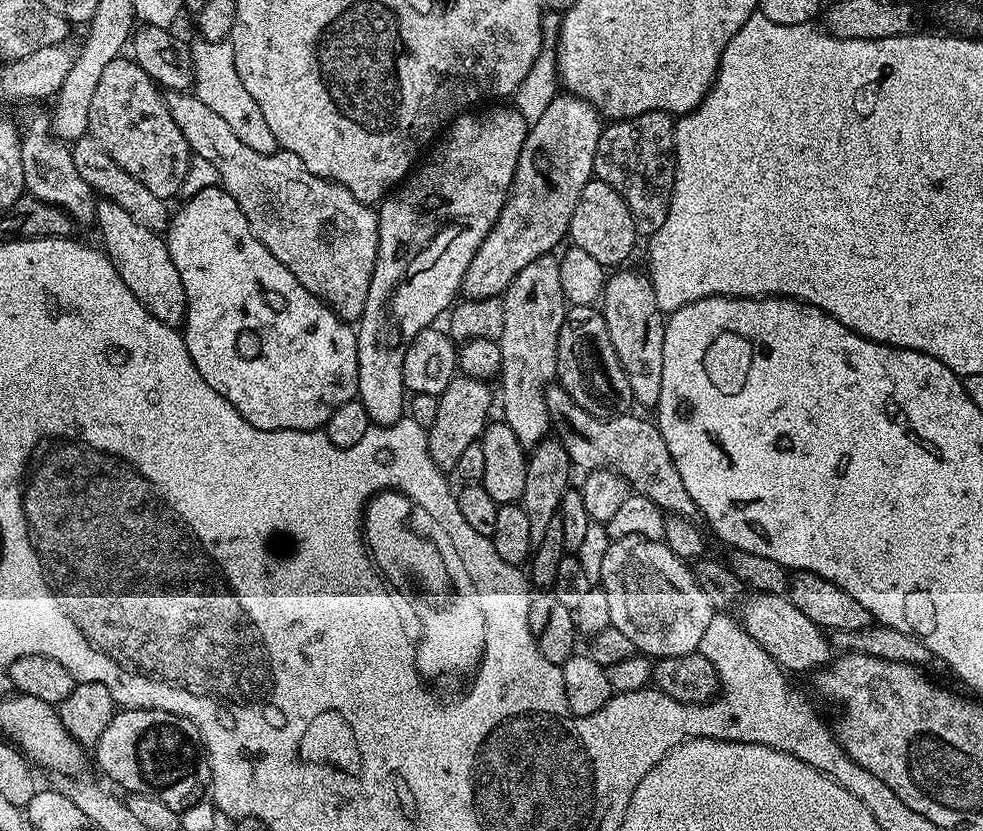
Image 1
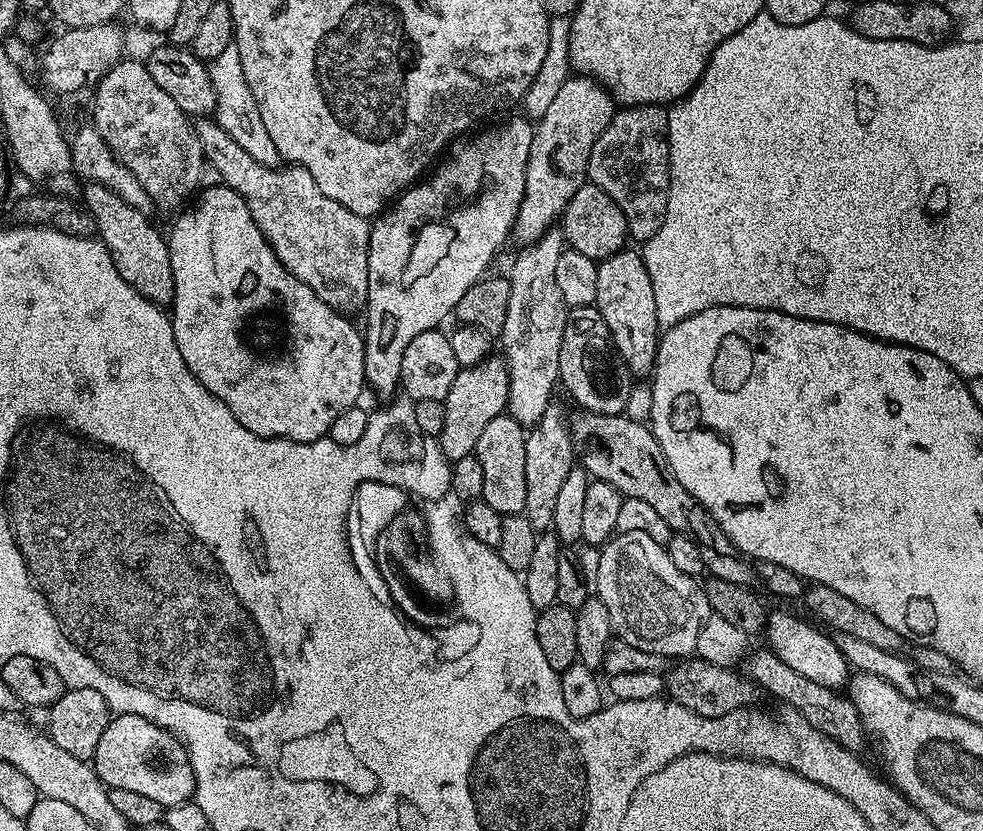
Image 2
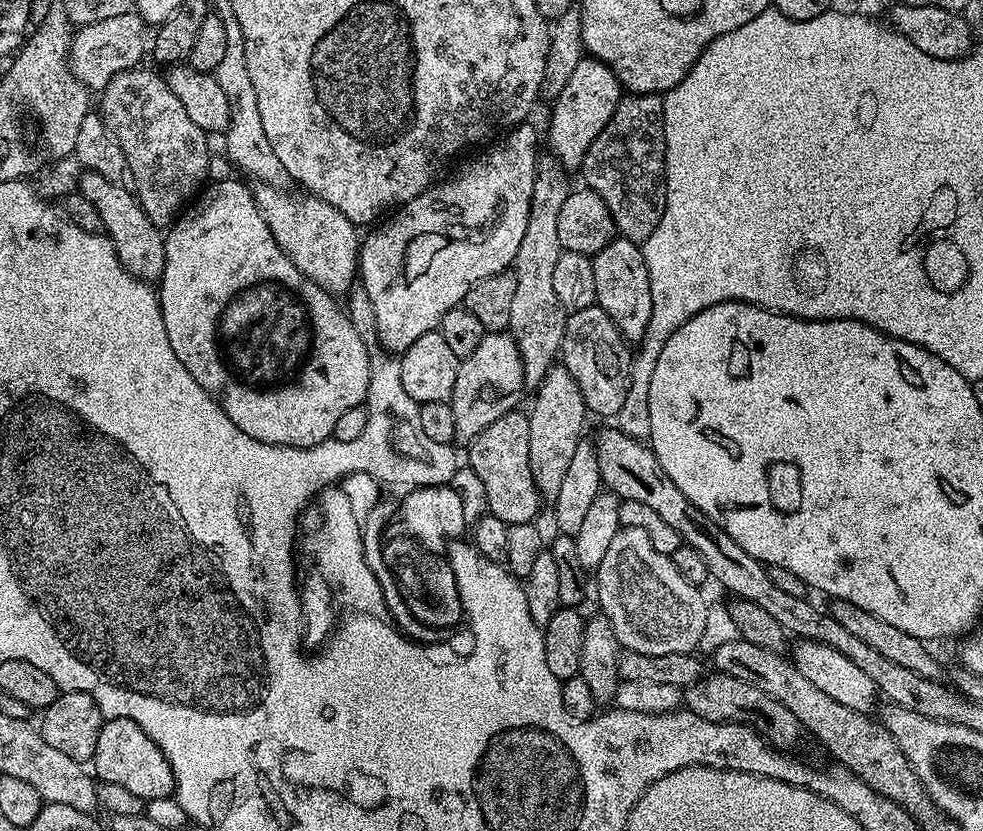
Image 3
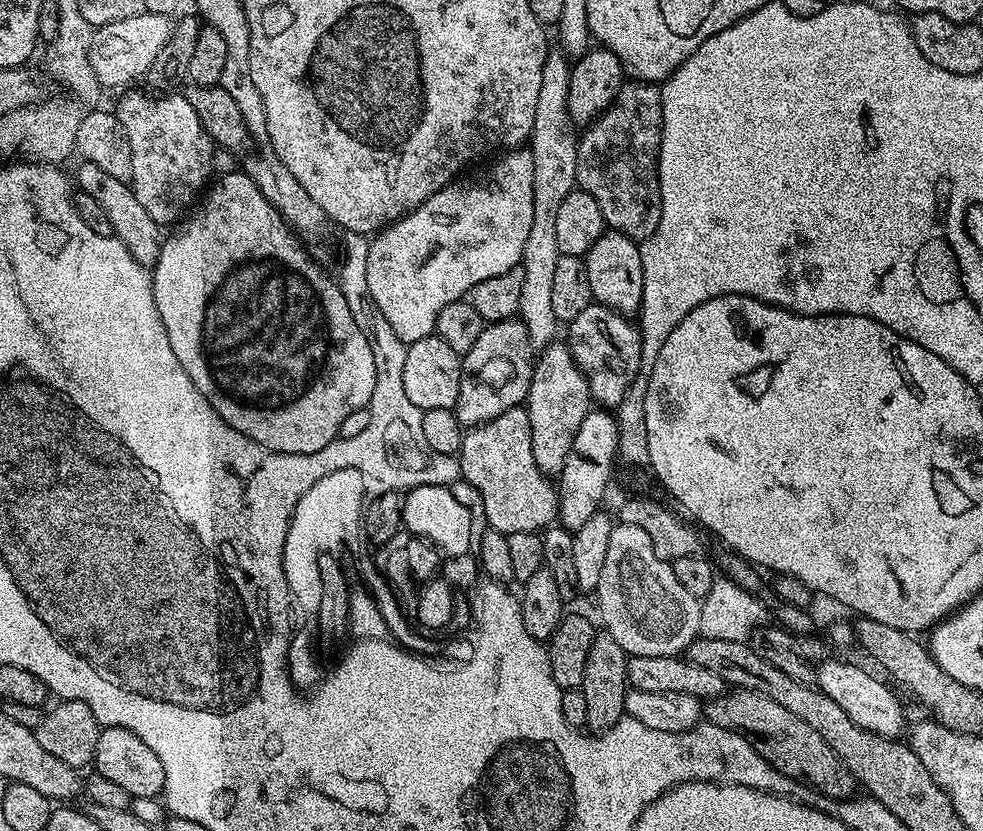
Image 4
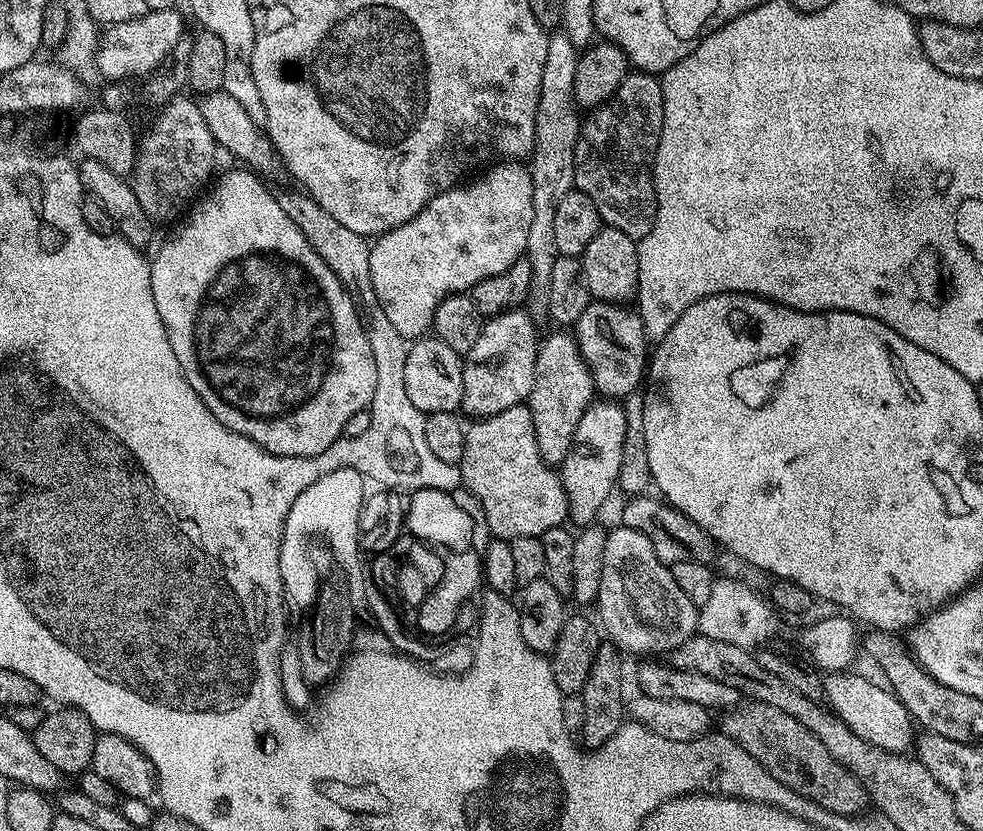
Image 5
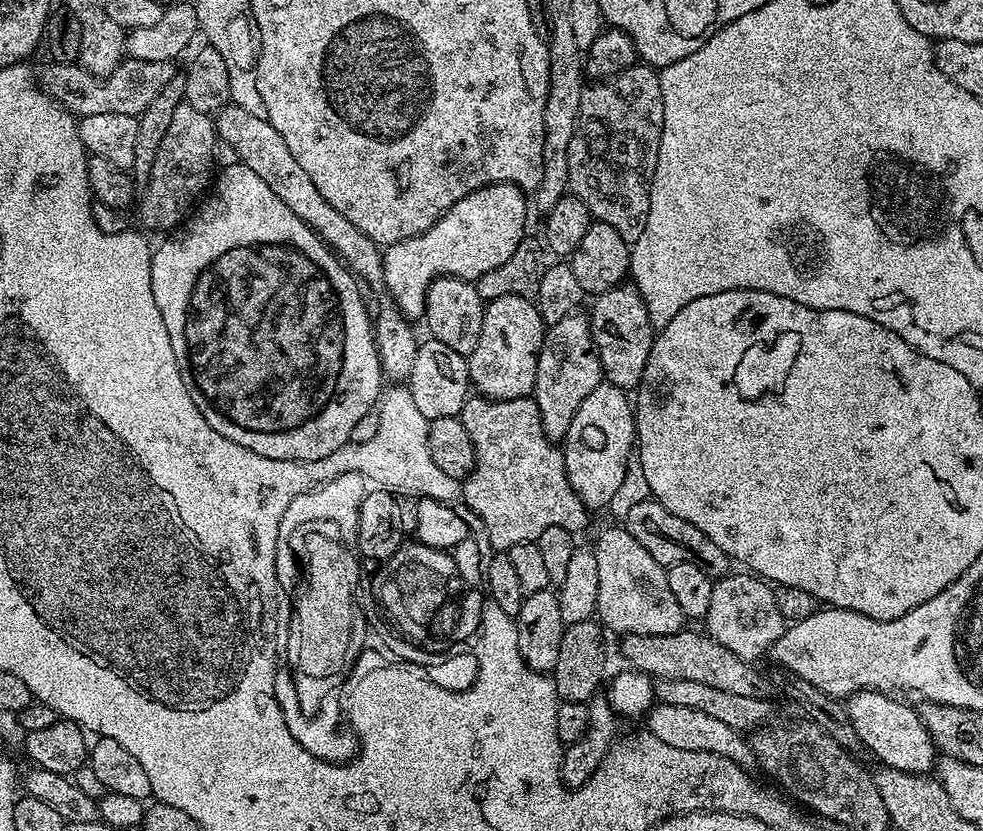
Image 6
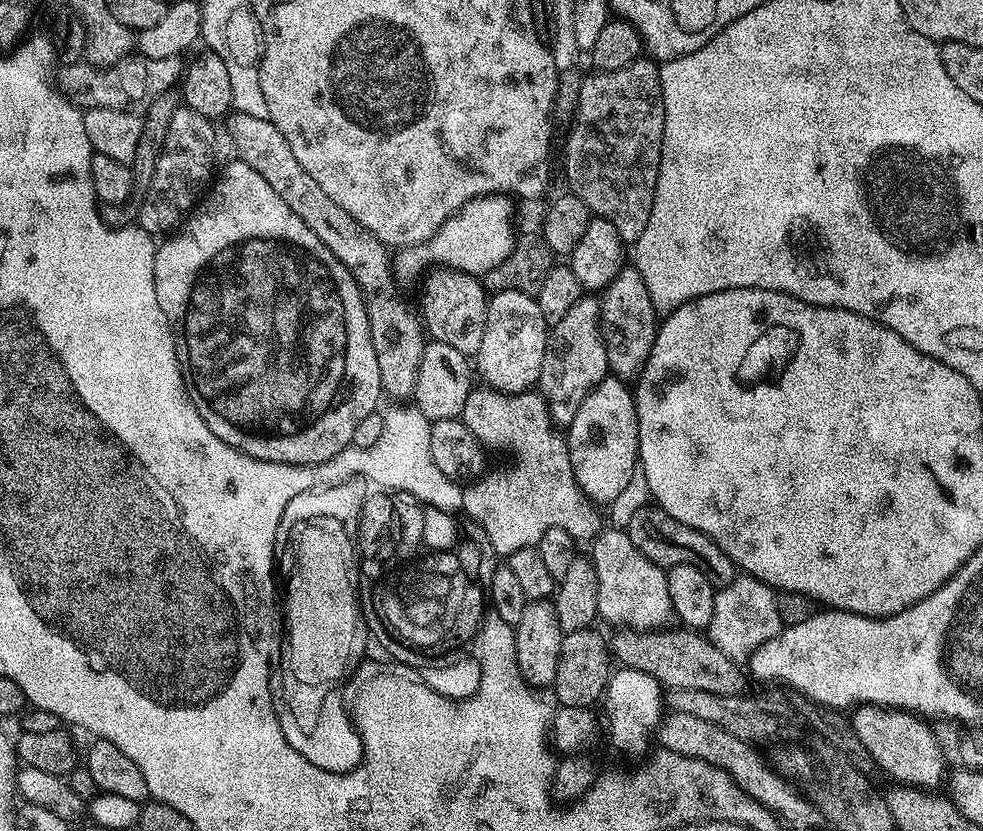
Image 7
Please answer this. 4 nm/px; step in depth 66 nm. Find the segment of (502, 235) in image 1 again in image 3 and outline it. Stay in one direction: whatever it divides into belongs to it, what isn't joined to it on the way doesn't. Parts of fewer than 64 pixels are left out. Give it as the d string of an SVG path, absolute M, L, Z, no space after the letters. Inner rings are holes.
M585 55L578 62L578 67L570 74L566 86L551 101L552 117L548 120L547 151L555 156L565 169L579 169L586 158L586 150L590 150L590 142L606 130L606 122L614 118L614 110L618 106L622 89L614 70L606 66L606 62L595 60Z

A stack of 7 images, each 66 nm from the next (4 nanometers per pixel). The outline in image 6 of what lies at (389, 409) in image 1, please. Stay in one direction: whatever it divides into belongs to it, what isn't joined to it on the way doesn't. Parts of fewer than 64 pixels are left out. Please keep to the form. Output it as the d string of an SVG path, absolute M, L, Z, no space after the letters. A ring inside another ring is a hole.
M488 184L454 202L430 230L387 245L382 252L383 287L392 295L391 303L409 321L416 322L424 315L428 287L439 276L457 276L475 282L486 270L502 266L526 236L524 223L528 220L530 204L524 199L525 193L515 184Z

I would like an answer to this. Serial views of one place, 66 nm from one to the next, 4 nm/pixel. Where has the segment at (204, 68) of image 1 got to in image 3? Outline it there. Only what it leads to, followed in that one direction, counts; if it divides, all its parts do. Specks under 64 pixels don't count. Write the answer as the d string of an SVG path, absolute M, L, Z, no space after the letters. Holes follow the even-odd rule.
M231 14L224 16L224 25L226 26L226 54L222 57L222 62L218 62L214 75L218 86L222 86L222 91L226 94L226 102L230 102L230 122L226 129L228 156L245 172L243 173L245 177L257 176L255 179L261 184L288 188L290 177L286 166L282 166L282 161L276 157L269 140L266 139L266 130L262 130L262 117L258 115L258 98L254 98L250 70L246 70L244 35Z

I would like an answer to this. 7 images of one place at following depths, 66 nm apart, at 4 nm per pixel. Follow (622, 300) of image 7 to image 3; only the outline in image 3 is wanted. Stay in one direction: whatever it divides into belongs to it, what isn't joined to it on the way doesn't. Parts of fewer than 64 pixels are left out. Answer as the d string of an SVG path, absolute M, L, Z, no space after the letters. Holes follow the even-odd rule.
M593 306L573 312L565 319L559 359L562 367L570 370L570 378L578 382L578 390L582 390L589 413L616 417L622 402L626 402L626 390L630 390L633 355L629 341L624 339L618 326L610 322L606 310Z

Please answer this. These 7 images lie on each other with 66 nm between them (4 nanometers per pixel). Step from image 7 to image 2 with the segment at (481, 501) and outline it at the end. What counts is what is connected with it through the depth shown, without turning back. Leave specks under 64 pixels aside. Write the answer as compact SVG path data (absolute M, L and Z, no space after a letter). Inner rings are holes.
M507 414L494 418L486 426L486 430L478 438L478 446L474 455L478 462L482 462L482 490L483 500L494 510L498 510L500 515L519 516L526 506L526 428L519 424L512 416Z

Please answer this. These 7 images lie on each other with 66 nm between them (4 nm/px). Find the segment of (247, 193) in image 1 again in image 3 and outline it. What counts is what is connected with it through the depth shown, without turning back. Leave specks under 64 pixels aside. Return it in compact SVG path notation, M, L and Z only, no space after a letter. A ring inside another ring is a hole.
M257 183L254 188L256 205L274 234L274 242L298 266L298 270L310 282L322 286L330 295L340 298L352 291L358 280L360 266L360 245L362 236L357 225L346 218L334 206L322 198L305 194L303 191L292 192L288 188L275 188L273 184Z

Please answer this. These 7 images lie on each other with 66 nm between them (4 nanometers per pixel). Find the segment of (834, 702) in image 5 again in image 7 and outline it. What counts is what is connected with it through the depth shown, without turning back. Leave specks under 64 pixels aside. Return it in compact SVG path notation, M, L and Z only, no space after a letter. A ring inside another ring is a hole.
M866 706L851 713L852 729L856 732L858 738L862 740L866 749L870 750L871 757L877 762L877 766L885 777L893 776L895 783L900 786L911 786L921 790L936 790L940 783L945 783L946 761L940 744L936 741L936 733L931 723L925 722L919 715L902 712L899 709L884 709L875 706Z

